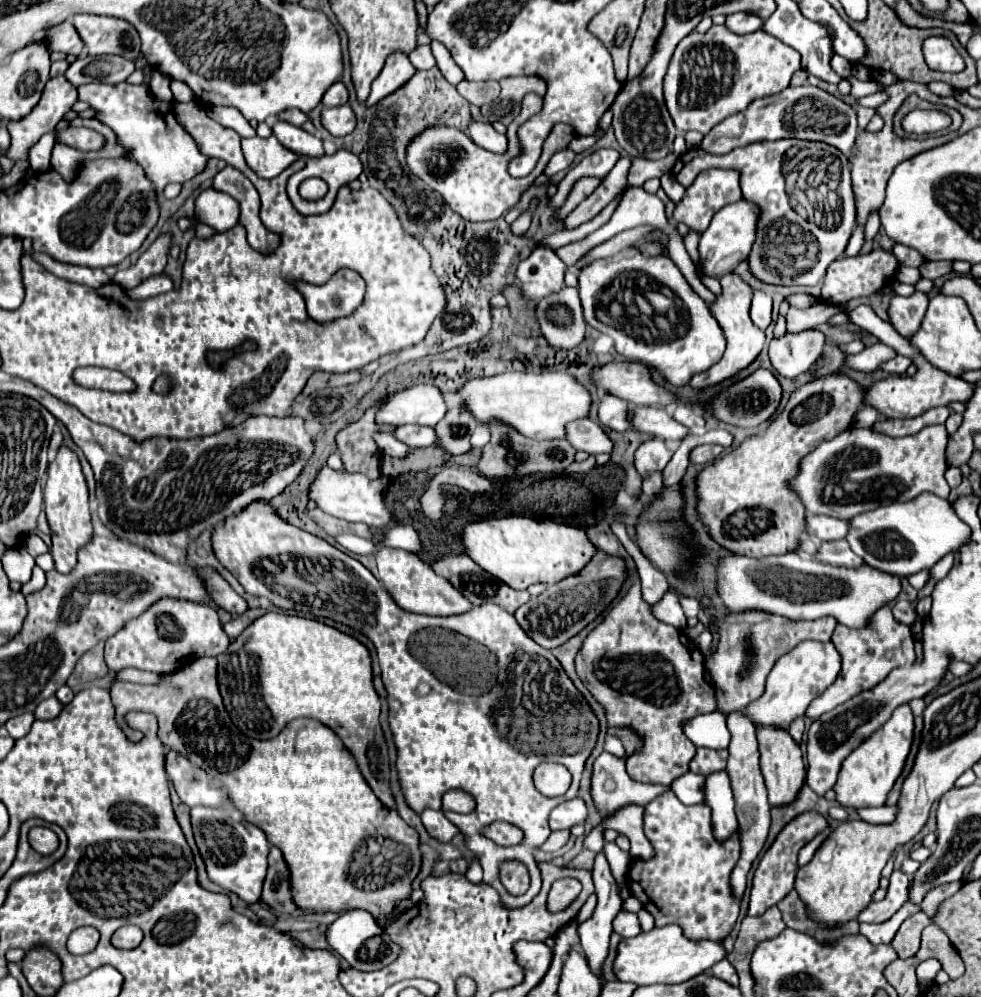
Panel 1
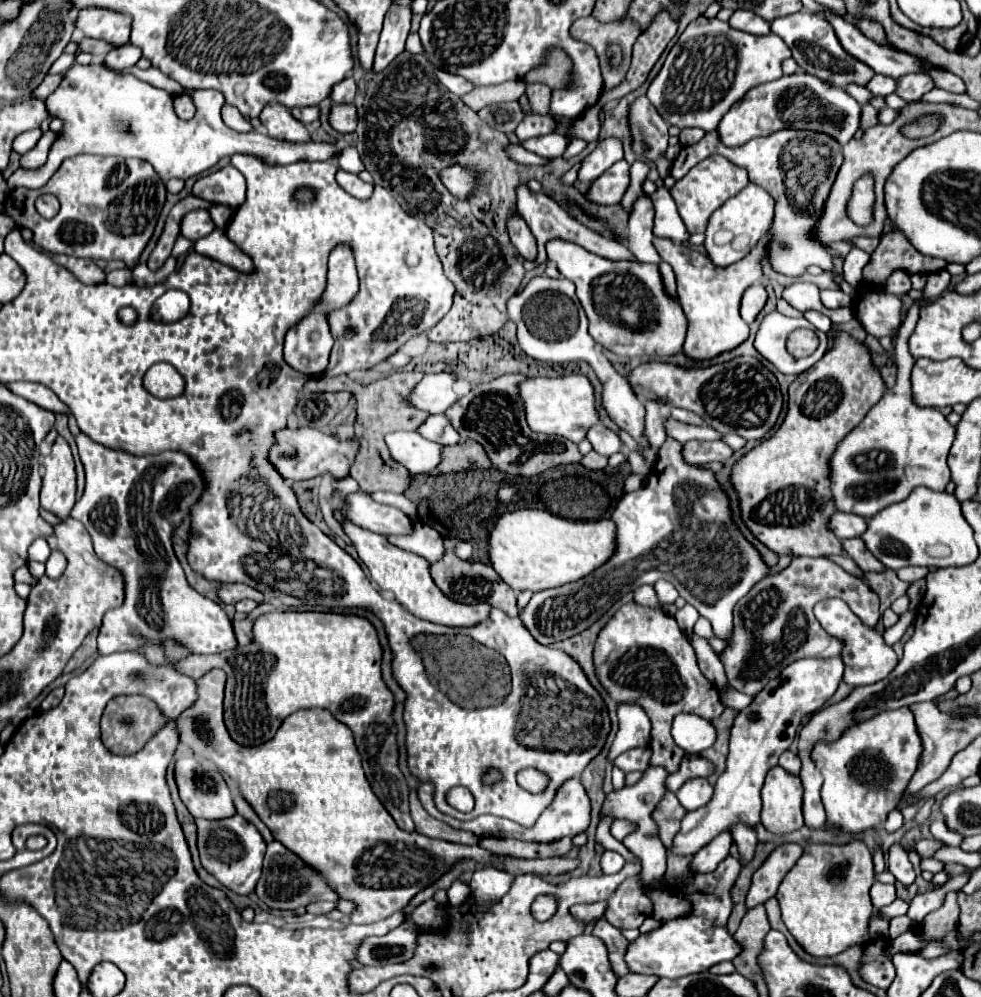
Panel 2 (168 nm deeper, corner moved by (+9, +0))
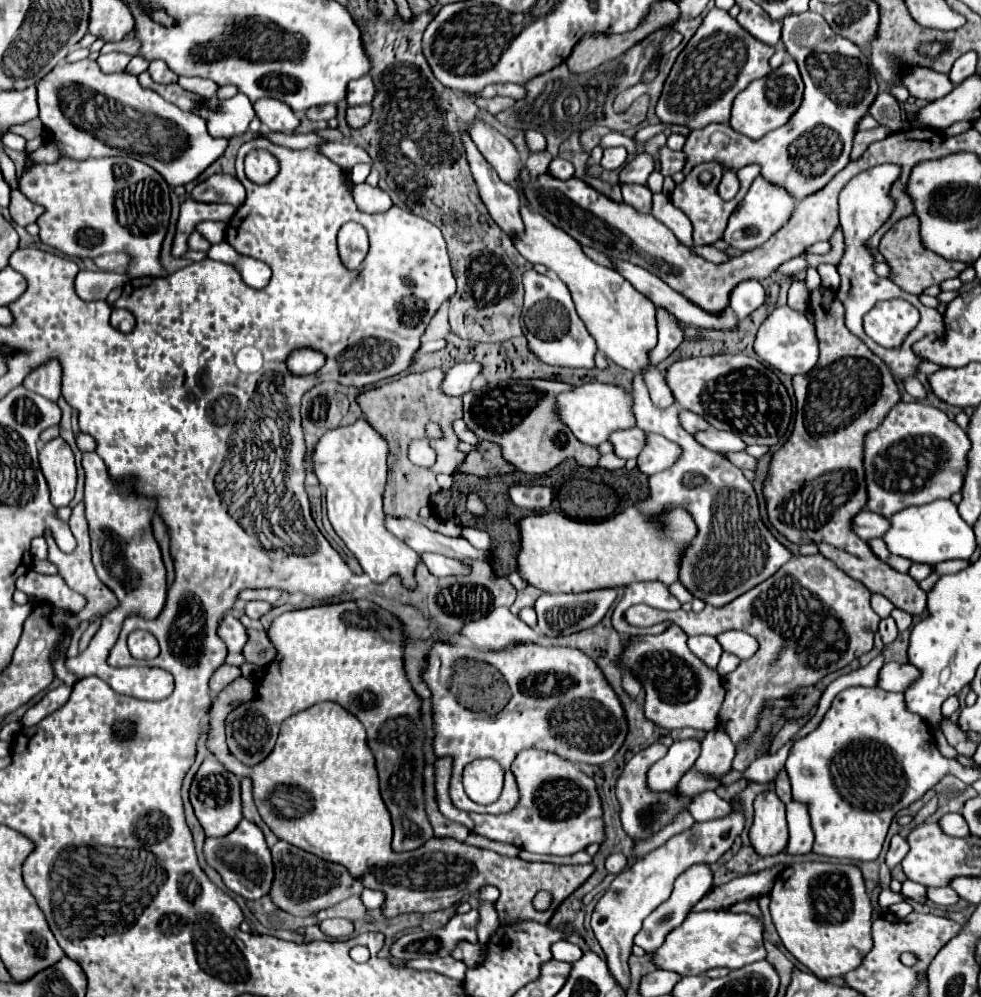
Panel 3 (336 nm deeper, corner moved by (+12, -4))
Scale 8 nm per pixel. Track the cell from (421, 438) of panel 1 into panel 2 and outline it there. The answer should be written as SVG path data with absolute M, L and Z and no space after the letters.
M431 415L427 419L427 423L423 423L423 427L417 429L419 433L427 435L427 439L435 439L437 443L443 443L443 445L457 445L461 441L459 433L453 429L451 421L443 415Z

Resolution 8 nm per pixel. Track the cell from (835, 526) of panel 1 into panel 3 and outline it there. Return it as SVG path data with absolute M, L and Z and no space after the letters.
M860 511L860 515L852 519L852 531L856 531L864 541L884 535L886 529L888 529L888 519L870 511Z

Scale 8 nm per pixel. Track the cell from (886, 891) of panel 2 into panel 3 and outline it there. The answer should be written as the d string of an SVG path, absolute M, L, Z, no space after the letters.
M882 889L878 903L880 903L880 907L882 907L882 909L888 909L888 907L890 907L890 905L894 905L894 903L900 903L900 901L907 900L908 899L904 897L902 893L894 893L894 891L890 891L890 889Z

